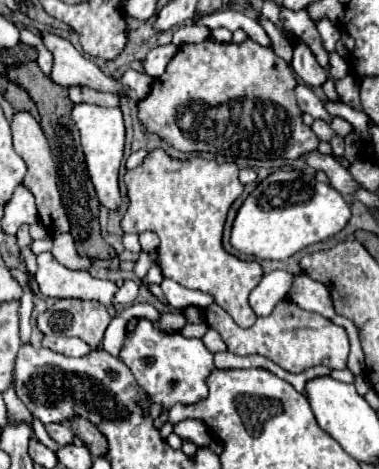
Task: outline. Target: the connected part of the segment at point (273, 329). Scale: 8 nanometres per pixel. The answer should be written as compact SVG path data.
M282 299L268 317L258 317L250 329L238 327L234 323L234 319L216 303L212 303L204 309L204 319L206 319L208 327L216 329L222 335L222 339L228 345L228 351L232 351L236 355L258 353L262 357L272 359L276 365L280 365L282 369L292 371L292 373L300 373L300 371L316 367L316 365L326 365L330 369L346 367L346 357L350 351L346 329L340 325L334 325L330 319L326 319L318 313L300 309L290 299Z

